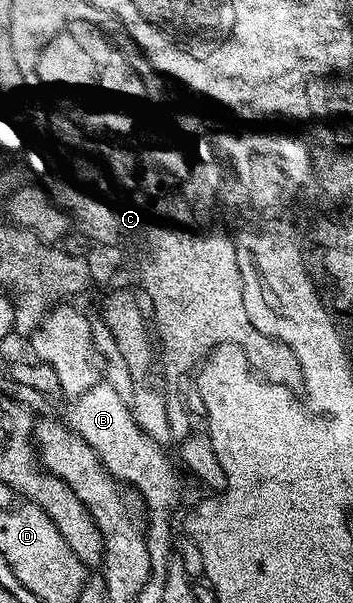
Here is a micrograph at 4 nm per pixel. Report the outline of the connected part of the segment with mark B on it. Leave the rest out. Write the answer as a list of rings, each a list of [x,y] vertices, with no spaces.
[[[107,381],[102,387],[82,391],[74,399],[77,400],[74,401],[73,408],[69,411],[67,426],[72,431],[76,431],[79,437],[83,437],[83,441],[87,441],[87,445],[91,445],[91,449],[95,449],[95,453],[101,459],[101,462],[105,464],[114,480],[122,481],[121,479],[126,479],[135,490],[141,491],[142,496],[155,495],[163,497],[164,503],[170,509],[176,508],[176,503],[181,499],[181,479],[177,476],[172,461],[165,456],[166,448],[157,444],[139,426],[134,415],[134,408],[129,403],[128,405],[125,404],[124,397],[113,388],[113,383]]]

